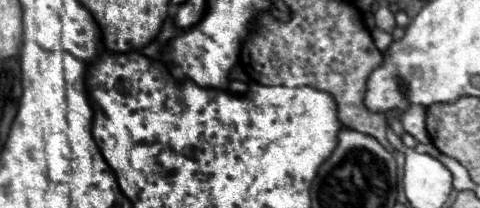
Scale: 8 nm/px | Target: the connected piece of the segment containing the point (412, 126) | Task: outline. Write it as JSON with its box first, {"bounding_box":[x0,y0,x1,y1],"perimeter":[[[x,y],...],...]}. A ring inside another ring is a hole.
{"bounding_box":[400,105,430,143],"perimeter":[[[412,105],[412,107],[408,107],[408,111],[402,113],[400,121],[402,121],[404,129],[406,129],[410,135],[414,135],[420,143],[430,143],[428,131],[426,131],[426,123],[424,123],[424,121],[426,121],[424,115],[426,115],[426,109],[424,109],[424,107]]]}

